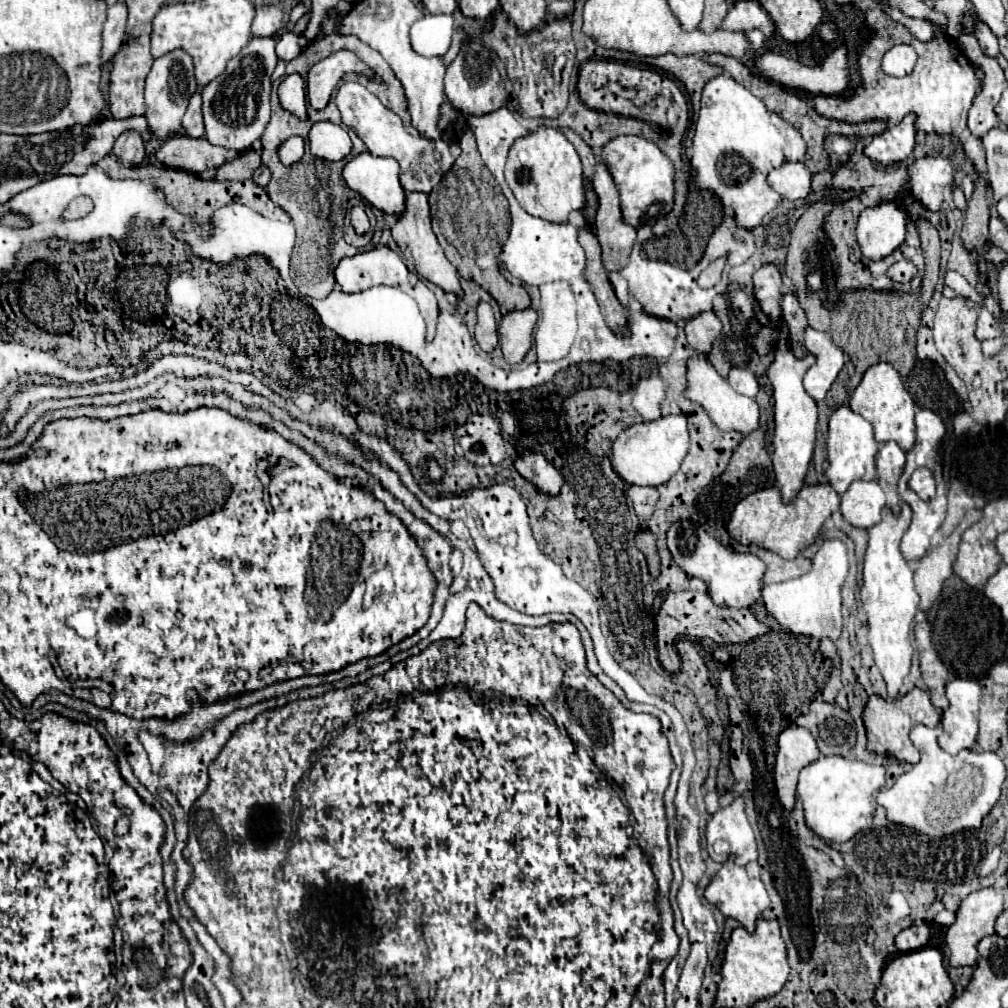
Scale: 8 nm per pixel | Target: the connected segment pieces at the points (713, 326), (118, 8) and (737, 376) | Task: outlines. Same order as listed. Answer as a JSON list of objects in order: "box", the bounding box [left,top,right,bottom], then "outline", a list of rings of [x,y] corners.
[{"box":[684,312,722,356],"outline":[[[704,312],[704,314],[698,314],[696,318],[688,320],[684,330],[686,330],[686,338],[688,338],[688,344],[692,346],[692,350],[698,356],[706,356],[706,354],[710,354],[714,340],[722,332],[722,322],[714,312]]]},{"box":[102,4,126,62],"outline":[[[114,4],[108,8],[108,20],[102,30],[102,62],[110,62],[118,52],[126,26],[126,4]]]},{"box":[728,368,758,398],"outline":[[[732,368],[730,374],[728,374],[728,382],[732,384],[732,388],[744,396],[750,396],[750,398],[756,398],[758,394],[758,380],[756,376],[746,370],[746,368]]]}]

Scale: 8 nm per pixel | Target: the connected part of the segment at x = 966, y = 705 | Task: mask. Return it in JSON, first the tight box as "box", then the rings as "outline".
{"box":[938,678,982,754],"outline":[[[954,678],[946,684],[946,698],[950,706],[942,716],[944,732],[938,738],[942,750],[956,754],[976,744],[980,696],[982,688],[976,680]]]}

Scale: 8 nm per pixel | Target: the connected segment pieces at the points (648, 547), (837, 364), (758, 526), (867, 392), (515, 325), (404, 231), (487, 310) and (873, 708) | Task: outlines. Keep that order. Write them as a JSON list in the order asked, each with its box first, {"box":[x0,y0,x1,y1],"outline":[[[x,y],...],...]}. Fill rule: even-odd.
[{"box":[636,530,660,580],"outline":[[[642,530],[642,532],[636,534],[636,546],[646,556],[650,576],[656,580],[656,576],[660,574],[660,558],[658,558],[658,552],[656,552],[656,536],[648,530]]]},{"box":[804,326,846,406],"outline":[[[810,326],[806,328],[806,350],[814,354],[816,366],[806,372],[804,388],[820,406],[824,406],[824,396],[846,362],[844,352],[828,338],[826,332],[818,332]]]},{"box":[726,484,840,558],"outline":[[[830,484],[804,486],[794,502],[782,504],[778,488],[758,490],[744,500],[740,500],[726,524],[726,530],[732,540],[738,544],[756,544],[764,550],[772,550],[784,558],[794,558],[806,544],[810,544],[824,524],[824,520],[840,508],[840,496]]]},{"box":[850,364,916,452],"outline":[[[876,364],[870,366],[858,384],[858,388],[850,396],[850,408],[866,418],[874,426],[874,436],[878,442],[896,442],[904,452],[914,446],[914,414],[916,404],[912,396],[904,390],[900,374],[892,368],[892,364]]]},{"box":[500,308,538,364],"outline":[[[532,308],[508,312],[500,322],[500,348],[510,364],[522,362],[532,344],[532,330],[538,314]]]},{"box":[392,192,462,294],"outline":[[[410,192],[406,194],[406,202],[404,202],[404,212],[400,214],[398,222],[392,226],[392,238],[396,240],[396,244],[400,246],[400,250],[404,252],[406,258],[414,260],[414,268],[416,272],[430,280],[432,284],[440,286],[444,292],[452,292],[452,294],[462,294],[460,290],[460,282],[458,282],[458,272],[456,268],[446,260],[444,250],[440,248],[432,226],[430,226],[430,208],[428,208],[428,198],[422,192]]]},{"box":[474,302,498,352],"outline":[[[480,302],[478,306],[478,322],[476,322],[476,330],[474,330],[476,342],[484,352],[492,352],[498,344],[496,338],[496,322],[494,322],[494,314],[490,304]]]},{"box":[864,688,940,764],"outline":[[[912,688],[906,696],[896,698],[896,700],[884,700],[882,696],[870,696],[868,704],[864,708],[864,724],[866,724],[866,732],[868,732],[868,750],[876,752],[876,754],[888,754],[894,756],[900,762],[910,762],[916,764],[920,760],[920,754],[916,752],[914,744],[908,738],[908,732],[918,726],[936,726],[940,722],[940,716],[936,712],[936,708],[930,702],[928,692],[920,690],[920,688]]]}]

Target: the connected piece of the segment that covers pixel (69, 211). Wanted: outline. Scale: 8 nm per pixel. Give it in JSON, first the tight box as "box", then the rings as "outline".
{"box":[64,196,92,220],"outline":[[[80,196],[76,200],[72,200],[72,204],[64,210],[64,220],[76,220],[86,216],[92,210],[92,200],[86,196]]]}

